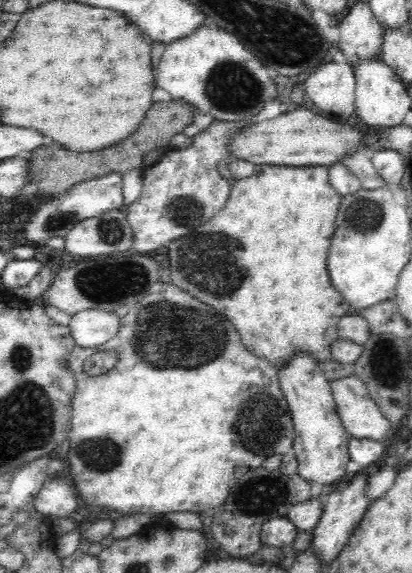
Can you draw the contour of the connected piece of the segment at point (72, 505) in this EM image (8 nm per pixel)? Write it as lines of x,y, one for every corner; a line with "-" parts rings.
62,476
48,478
39,494
36,494
33,505
39,514
53,519
71,518
76,510
83,506
73,483

